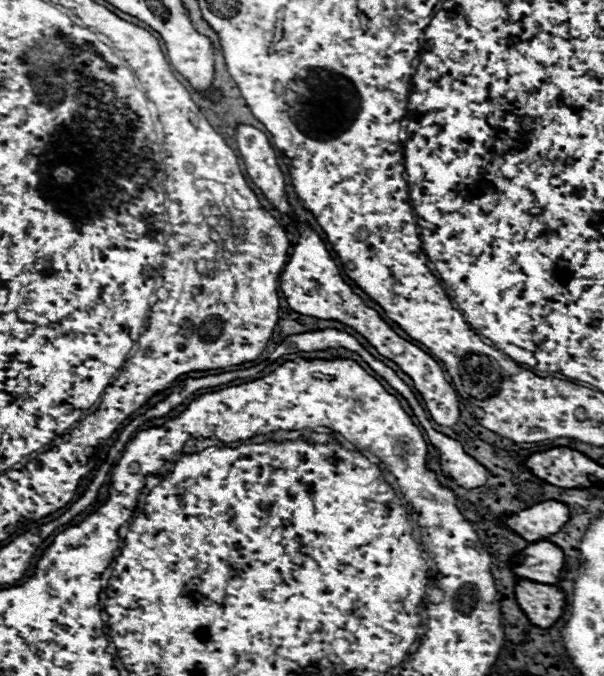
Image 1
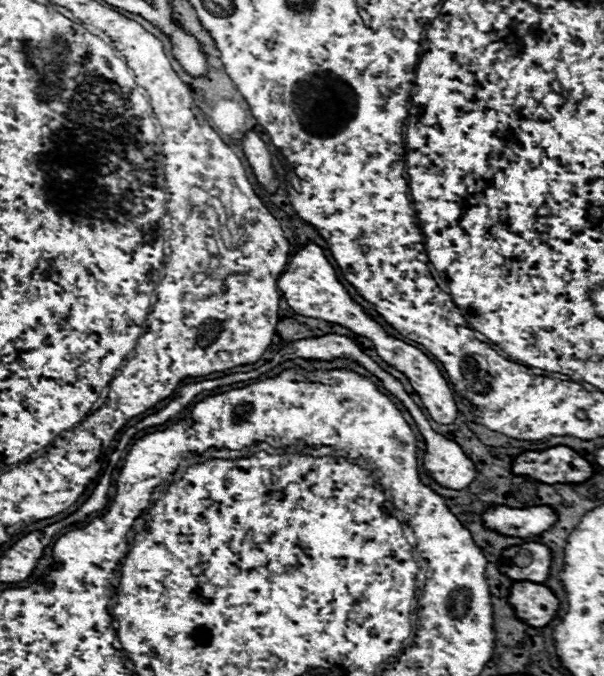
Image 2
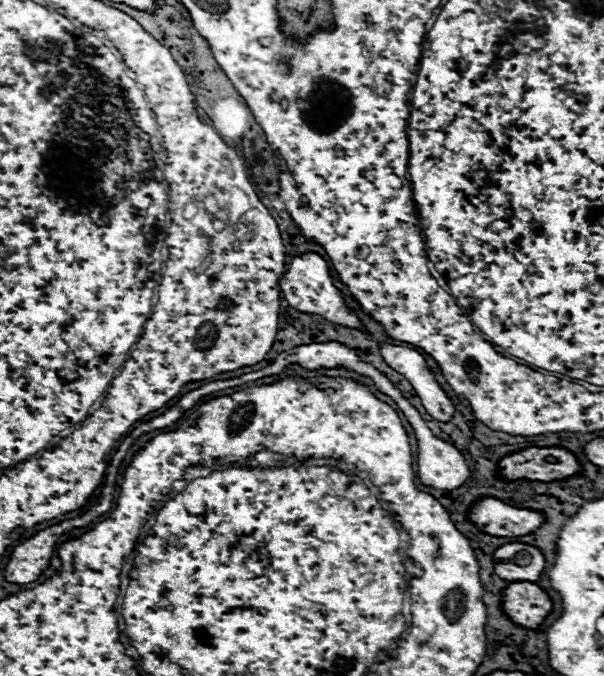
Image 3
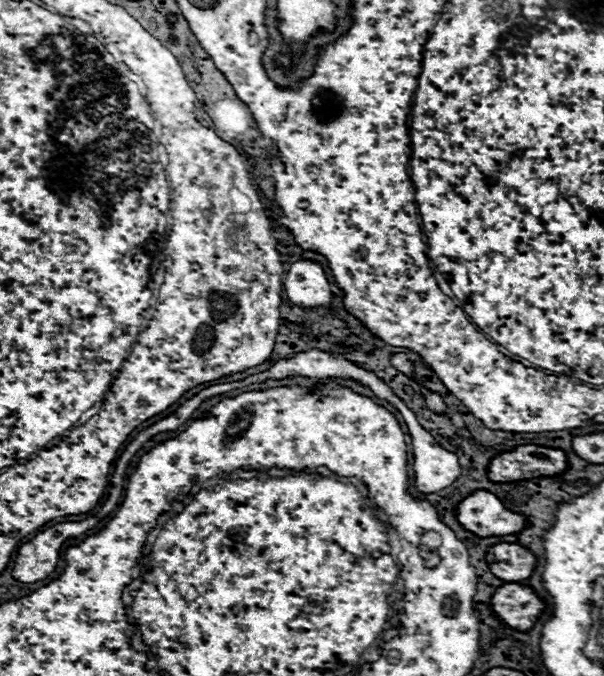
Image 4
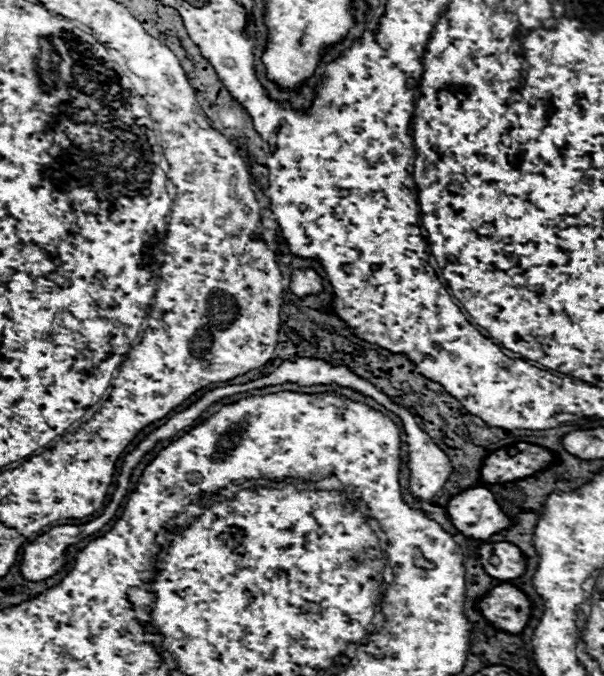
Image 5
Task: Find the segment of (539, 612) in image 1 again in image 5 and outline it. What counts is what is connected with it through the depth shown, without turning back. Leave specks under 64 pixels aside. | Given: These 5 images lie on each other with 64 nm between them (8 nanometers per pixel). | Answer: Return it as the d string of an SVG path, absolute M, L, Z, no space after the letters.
M500 584L478 602L484 618L498 630L520 634L532 616L532 600L512 584Z

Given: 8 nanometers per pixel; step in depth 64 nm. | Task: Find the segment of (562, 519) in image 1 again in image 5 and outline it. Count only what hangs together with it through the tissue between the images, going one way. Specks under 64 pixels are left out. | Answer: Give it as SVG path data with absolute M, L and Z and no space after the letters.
M484 486L470 488L454 496L446 510L452 524L462 534L468 534L476 540L486 540L492 534L508 530L514 524L514 520L500 510L500 504L492 492Z

